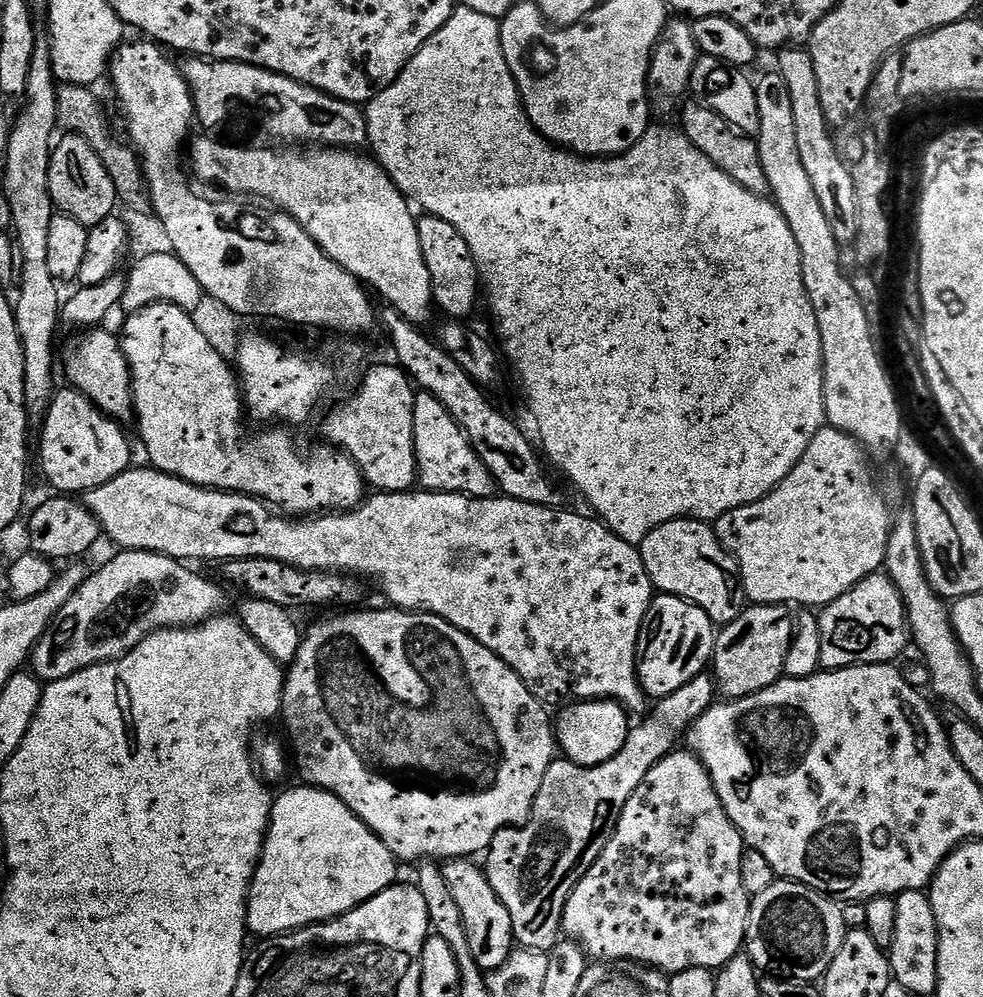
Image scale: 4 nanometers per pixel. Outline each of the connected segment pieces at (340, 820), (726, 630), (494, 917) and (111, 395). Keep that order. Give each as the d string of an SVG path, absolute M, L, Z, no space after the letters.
M299 786L289 792L277 795L272 802L272 821L268 823L268 836L264 840L264 849L260 855L260 864L248 888L248 932L256 935L256 938L271 938L283 936L286 932L294 932L298 928L305 928L308 924L320 924L323 920L334 920L336 917L354 910L362 902L374 898L382 890L392 887L397 883L396 867L398 861L384 843L365 826L360 819L350 811L346 802L342 802L333 792L327 792L321 788L311 786Z
M752 604L745 607L744 613L734 622L723 625L716 633L716 645L712 651L714 657L714 679L716 691L725 701L741 700L750 694L758 694L766 690L770 685L784 676L784 663L786 654L792 645L792 633L794 631L794 616L785 605L782 604Z
M468 858L447 861L442 871L454 903L461 910L462 926L465 927L466 941L469 942L474 962L485 974L502 967L514 949L512 923L510 912L502 906L498 894L494 894L494 886L490 886L487 871Z
M97 326L85 331L84 336L68 352L64 360L67 383L76 391L82 392L99 412L117 422L131 421L134 416L132 407L132 375L124 357L117 333L107 332L107 327Z

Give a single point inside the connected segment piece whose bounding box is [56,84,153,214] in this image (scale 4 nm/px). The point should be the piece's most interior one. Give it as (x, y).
(80, 110)

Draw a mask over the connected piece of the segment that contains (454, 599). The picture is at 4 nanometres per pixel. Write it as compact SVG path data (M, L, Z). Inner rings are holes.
M137 466L129 467L127 472L118 474L110 482L106 482L102 486L97 488L92 488L90 491L83 493L82 503L91 510L94 514L96 521L100 523L101 533L105 537L108 536L113 540L114 543L120 544L121 549L131 550L133 552L157 552L163 556L169 556L175 560L181 562L193 562L192 560L217 560L217 562L223 562L225 560L237 560L238 558L274 558L278 562L283 564L289 564L295 568L301 568L307 572L343 572L345 574L351 574L356 578L365 578L364 576L369 576L378 587L384 591L384 596L389 605L395 606L401 610L407 610L410 612L428 612L432 616L437 616L442 618L446 622L450 622L450 626L454 626L458 630L462 630L470 638L474 638L482 646L486 646L486 650L490 650L494 654L498 654L498 658L502 658L502 662L506 662L506 666L510 666L514 670L514 674L518 674L518 678L522 678L522 682L526 687L534 693L534 695L539 698L539 700L545 706L564 706L569 702L579 702L581 700L615 700L616 703L621 704L629 713L635 714L635 712L643 713L645 709L649 707L650 700L649 697L644 695L644 687L640 685L640 681L636 679L636 646L640 643L640 627L644 621L644 615L648 612L648 608L652 605L652 597L654 595L654 589L650 578L646 574L646 566L642 562L640 557L640 549L637 545L626 542L622 538L618 538L615 534L604 525L599 519L593 518L591 515L579 516L576 512L564 512L563 507L558 508L547 508L541 504L531 504L530 502L518 502L514 498L505 496L503 494L497 494L494 496L482 496L479 498L473 498L471 496L465 496L463 492L430 492L427 490L413 490L410 492L376 492L375 494L369 495L367 499L356 505L354 508L349 508L347 510L341 510L331 514L312 514L307 518L293 518L288 514L276 514L280 516L272 516L273 509L269 507L265 501L260 500L256 496L245 496L242 492L218 492L210 488L199 488L194 486L190 482L186 482L182 478L177 476L171 476L165 472L160 472L156 468L151 466L143 466L144 468L136 468Z

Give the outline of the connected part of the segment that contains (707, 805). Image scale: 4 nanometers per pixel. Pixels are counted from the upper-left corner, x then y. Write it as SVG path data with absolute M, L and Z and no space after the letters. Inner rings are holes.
M680 751L669 752L653 766L650 774L646 774L646 778L642 778L642 786L638 786L638 790L630 794L630 802L626 802L616 828L612 831L612 837L606 842L602 854L596 859L594 866L586 870L578 886L574 886L566 902L562 921L563 935L567 939L575 940L593 961L632 960L635 964L647 964L649 968L656 968L665 974L691 968L719 970L729 964L734 957L741 955L745 947L748 938L748 915L752 909L748 891L742 886L742 854L746 845L739 830L734 826L734 822L730 822L704 763L697 758L695 752Z

